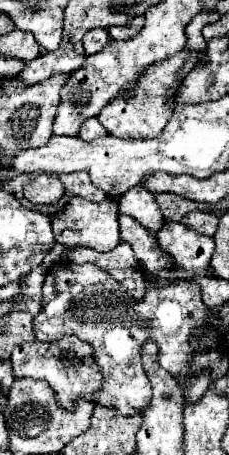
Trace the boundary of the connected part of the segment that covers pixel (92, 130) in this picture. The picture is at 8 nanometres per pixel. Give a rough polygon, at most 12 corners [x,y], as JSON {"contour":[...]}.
{"contour":[[93,117],[81,125],[77,137],[93,141],[105,137],[105,127]]}

